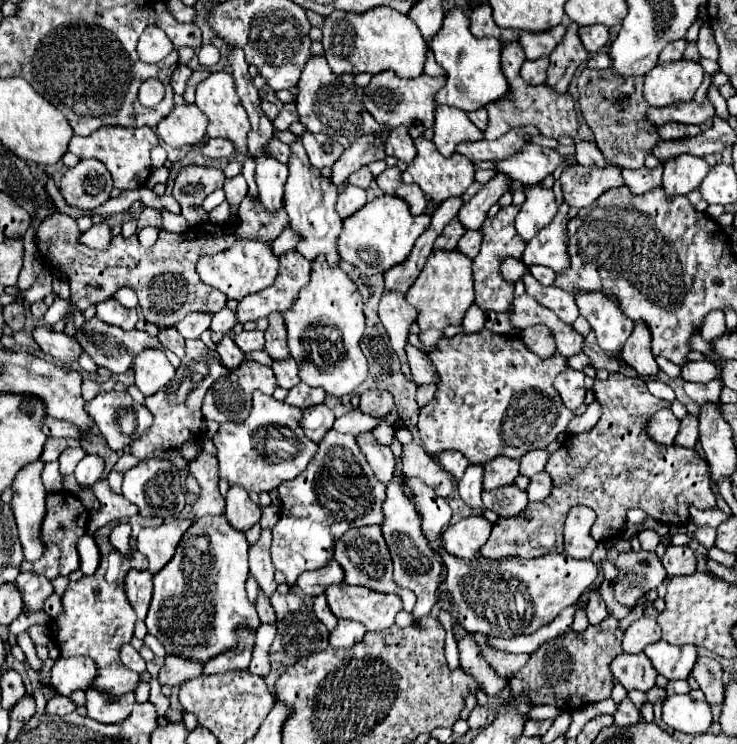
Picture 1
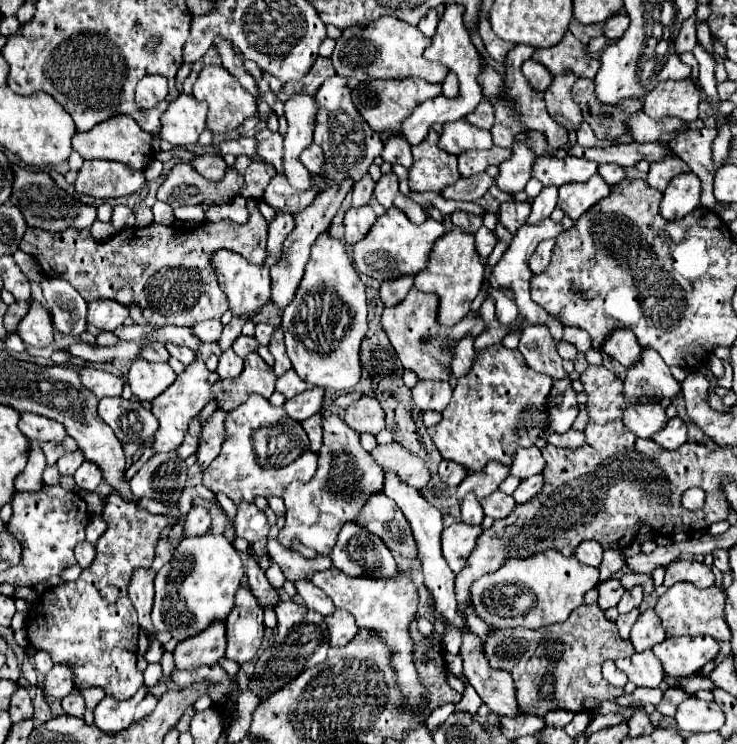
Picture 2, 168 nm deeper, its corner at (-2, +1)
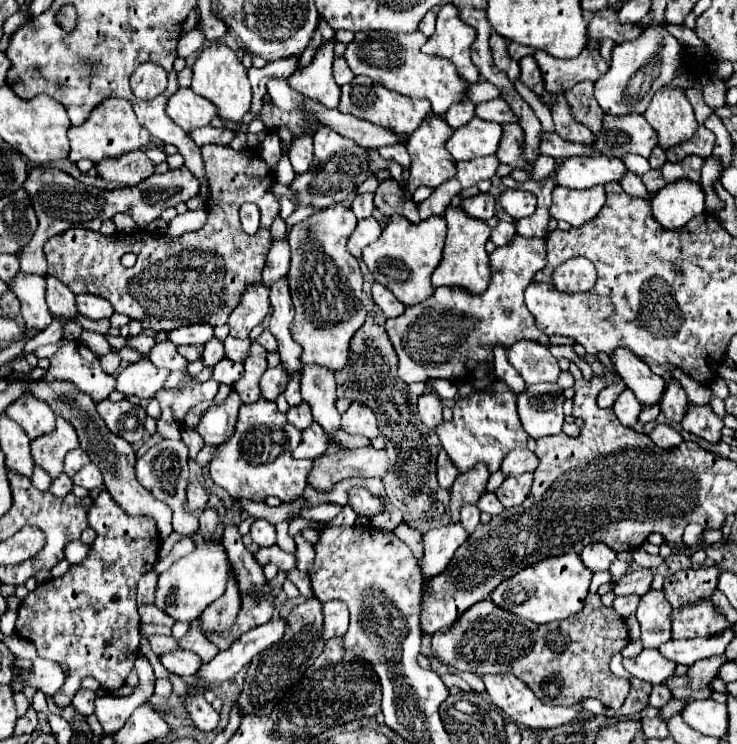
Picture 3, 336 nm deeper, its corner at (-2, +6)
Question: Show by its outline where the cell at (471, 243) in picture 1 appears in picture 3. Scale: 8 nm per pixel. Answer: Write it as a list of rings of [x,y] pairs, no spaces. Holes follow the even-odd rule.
[[[499,220],[497,226],[491,230],[491,242],[495,246],[505,246],[509,244],[509,240],[513,238],[513,232],[515,232],[515,226],[511,222],[505,222],[505,220]]]

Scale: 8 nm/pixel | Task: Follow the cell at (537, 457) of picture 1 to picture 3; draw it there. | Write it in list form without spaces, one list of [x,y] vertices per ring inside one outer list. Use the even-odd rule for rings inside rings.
[[[523,448],[523,450],[513,450],[509,456],[505,456],[505,462],[501,464],[501,472],[505,476],[517,476],[523,472],[535,472],[535,468],[539,466],[539,458]]]

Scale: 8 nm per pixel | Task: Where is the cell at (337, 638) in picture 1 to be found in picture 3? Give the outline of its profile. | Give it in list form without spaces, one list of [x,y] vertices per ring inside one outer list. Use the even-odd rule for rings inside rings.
[[[329,600],[323,602],[323,616],[325,616],[325,624],[323,624],[323,638],[335,638],[335,636],[343,636],[349,628],[349,610],[345,606],[345,602],[341,600]]]

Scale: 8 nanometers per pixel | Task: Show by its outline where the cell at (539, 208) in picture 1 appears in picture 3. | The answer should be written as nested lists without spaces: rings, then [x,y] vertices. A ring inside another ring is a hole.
[[[515,234],[509,244],[497,248],[489,258],[491,282],[483,294],[471,296],[459,288],[439,286],[427,300],[407,306],[401,316],[385,322],[389,340],[399,356],[399,378],[403,382],[411,384],[427,378],[461,380],[477,362],[493,360],[491,348],[495,344],[511,346],[523,338],[545,346],[551,344],[549,336],[537,330],[535,318],[523,300],[533,274],[545,266],[545,242]]]

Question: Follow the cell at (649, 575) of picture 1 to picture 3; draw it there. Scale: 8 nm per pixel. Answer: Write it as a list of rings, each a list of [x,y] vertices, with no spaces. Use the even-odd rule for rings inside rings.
[[[631,594],[631,596],[625,596],[625,598],[615,598],[613,608],[615,608],[623,618],[627,618],[629,614],[635,614],[639,600],[641,600],[641,598],[639,598],[637,594]]]

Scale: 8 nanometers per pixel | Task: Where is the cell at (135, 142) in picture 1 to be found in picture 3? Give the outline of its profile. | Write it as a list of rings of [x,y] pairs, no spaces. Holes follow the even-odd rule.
[[[109,98],[93,110],[89,120],[85,124],[75,126],[69,130],[69,142],[71,142],[71,152],[69,158],[73,162],[89,158],[93,162],[99,162],[99,158],[115,158],[121,156],[129,150],[139,150],[149,144],[149,130],[141,128],[137,122],[137,116],[133,112],[133,106],[121,98]]]

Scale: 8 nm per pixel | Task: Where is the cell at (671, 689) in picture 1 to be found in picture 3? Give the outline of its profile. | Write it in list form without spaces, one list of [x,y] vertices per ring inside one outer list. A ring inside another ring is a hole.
[[[655,684],[653,692],[649,696],[649,704],[655,706],[655,708],[663,708],[671,698],[673,698],[673,694],[665,684]]]

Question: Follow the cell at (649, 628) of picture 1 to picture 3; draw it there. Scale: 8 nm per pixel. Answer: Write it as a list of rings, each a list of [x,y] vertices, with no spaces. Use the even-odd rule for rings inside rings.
[[[649,590],[637,608],[637,620],[641,624],[641,642],[645,648],[659,648],[671,638],[669,630],[671,604],[665,600],[661,590]]]

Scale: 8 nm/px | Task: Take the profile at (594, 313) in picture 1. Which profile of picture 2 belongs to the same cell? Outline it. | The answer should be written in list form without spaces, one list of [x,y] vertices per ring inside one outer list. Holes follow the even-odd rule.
[[[613,331],[603,345],[603,353],[607,353],[627,369],[641,359],[641,347],[631,331]]]

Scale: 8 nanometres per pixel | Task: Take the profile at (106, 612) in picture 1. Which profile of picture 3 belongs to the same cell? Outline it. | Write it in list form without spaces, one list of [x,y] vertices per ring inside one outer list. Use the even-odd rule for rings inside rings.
[[[107,490],[99,492],[93,500],[93,506],[87,512],[89,526],[97,532],[95,542],[91,544],[89,556],[81,564],[73,564],[69,572],[61,578],[49,578],[41,582],[19,606],[17,618],[17,636],[31,640],[37,646],[37,654],[41,658],[51,658],[55,662],[63,662],[69,666],[69,676],[63,688],[53,696],[57,706],[71,704],[73,694],[79,690],[81,678],[93,676],[103,688],[117,690],[127,684],[127,676],[133,670],[135,658],[139,654],[139,612],[135,602],[137,578],[151,568],[159,560],[159,530],[151,516],[131,516],[111,498]]]

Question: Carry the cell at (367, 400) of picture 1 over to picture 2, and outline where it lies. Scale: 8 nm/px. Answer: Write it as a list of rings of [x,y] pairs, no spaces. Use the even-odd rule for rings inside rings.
[[[361,397],[347,407],[343,421],[357,433],[377,435],[385,427],[385,413],[375,397]]]

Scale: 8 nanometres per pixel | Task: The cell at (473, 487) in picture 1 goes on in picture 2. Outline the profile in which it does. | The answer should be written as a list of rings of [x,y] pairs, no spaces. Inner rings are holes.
[[[467,493],[461,501],[461,521],[467,525],[479,525],[483,521],[483,511],[479,505],[479,499],[475,499],[473,493]]]

